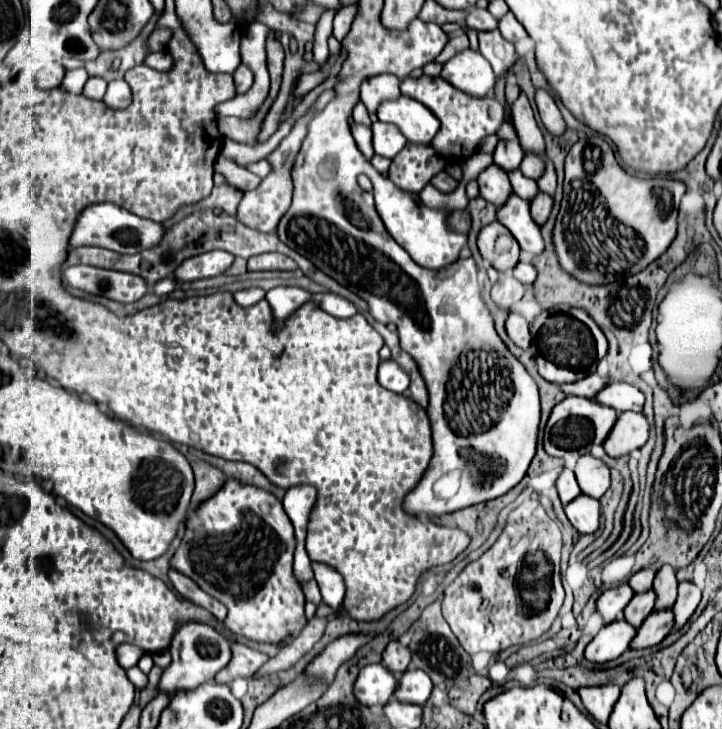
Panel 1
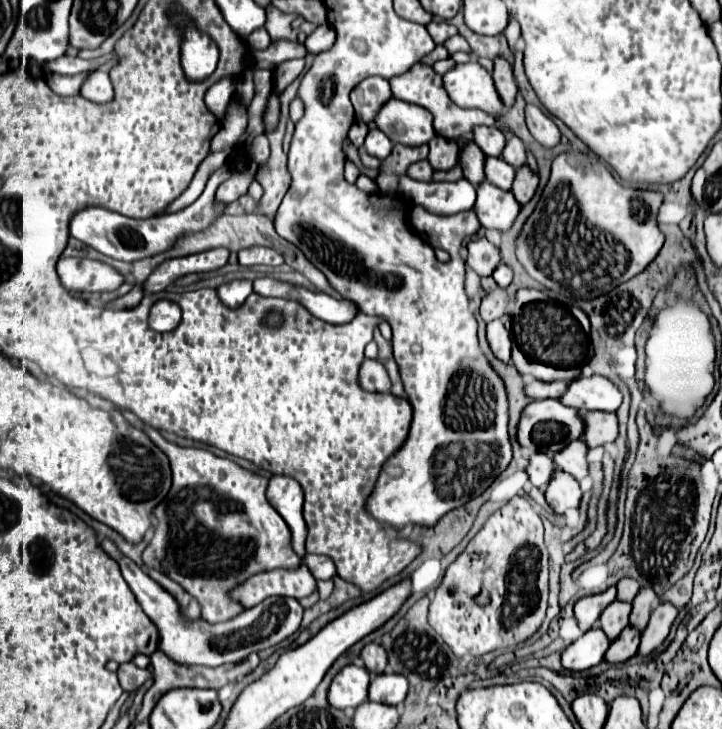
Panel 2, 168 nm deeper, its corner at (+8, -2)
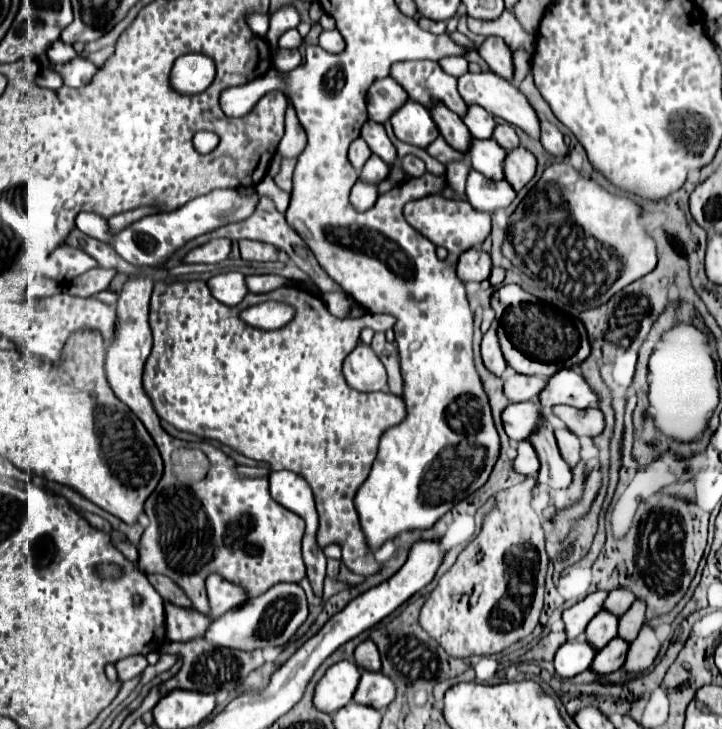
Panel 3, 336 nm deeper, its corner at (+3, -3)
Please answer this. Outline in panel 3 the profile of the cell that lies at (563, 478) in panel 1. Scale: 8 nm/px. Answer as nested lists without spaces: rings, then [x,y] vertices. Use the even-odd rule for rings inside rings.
[[[521,440],[517,446],[517,458],[513,460],[513,468],[519,474],[525,476],[535,476],[537,468],[539,468],[539,460],[537,454],[533,452],[533,446],[529,444],[529,440]]]

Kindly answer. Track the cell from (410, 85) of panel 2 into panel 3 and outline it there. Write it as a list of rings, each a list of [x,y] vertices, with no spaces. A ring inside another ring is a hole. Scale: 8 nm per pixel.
[[[395,62],[389,76],[397,80],[409,94],[411,100],[431,106],[435,100],[445,102],[445,106],[459,116],[465,114],[467,104],[457,92],[457,78],[445,74],[437,62]]]

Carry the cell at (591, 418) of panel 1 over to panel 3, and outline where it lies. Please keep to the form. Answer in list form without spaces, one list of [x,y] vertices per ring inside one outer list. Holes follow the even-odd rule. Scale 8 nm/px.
[[[535,402],[509,404],[501,414],[503,430],[511,440],[527,440],[529,432],[533,432],[541,416],[543,416],[541,404],[535,404]]]

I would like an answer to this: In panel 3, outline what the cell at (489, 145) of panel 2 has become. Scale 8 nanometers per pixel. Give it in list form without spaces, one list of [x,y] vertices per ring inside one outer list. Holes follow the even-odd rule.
[[[471,104],[467,106],[467,112],[463,116],[465,126],[469,128],[473,138],[491,138],[493,136],[493,116],[489,112],[485,112],[485,108]]]

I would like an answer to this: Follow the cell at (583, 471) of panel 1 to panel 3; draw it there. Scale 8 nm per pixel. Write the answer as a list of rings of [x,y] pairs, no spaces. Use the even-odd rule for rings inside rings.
[[[555,428],[555,438],[557,438],[559,452],[567,460],[567,464],[569,466],[577,464],[579,462],[579,450],[581,450],[577,436],[573,436],[573,432],[569,432],[567,428]]]

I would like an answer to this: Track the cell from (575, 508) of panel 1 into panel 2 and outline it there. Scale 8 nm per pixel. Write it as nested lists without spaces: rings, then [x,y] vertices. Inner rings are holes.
[[[556,469],[552,483],[546,487],[546,501],[556,513],[564,515],[568,509],[580,507],[582,489],[576,479],[572,479],[570,475],[564,475],[564,471]]]

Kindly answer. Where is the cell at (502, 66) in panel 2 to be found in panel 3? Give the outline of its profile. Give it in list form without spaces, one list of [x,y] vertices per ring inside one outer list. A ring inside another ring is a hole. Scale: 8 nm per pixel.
[[[489,36],[483,40],[483,44],[479,46],[479,56],[489,64],[489,68],[511,80],[513,78],[513,62],[511,62],[511,48],[503,42],[503,38],[499,36]]]

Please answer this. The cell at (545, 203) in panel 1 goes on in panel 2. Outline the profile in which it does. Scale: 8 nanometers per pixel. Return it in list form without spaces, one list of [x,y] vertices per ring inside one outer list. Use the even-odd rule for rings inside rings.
[[[524,165],[518,173],[516,173],[516,179],[514,179],[514,187],[512,187],[512,193],[516,197],[516,201],[520,205],[526,205],[534,193],[538,189],[538,175],[534,175],[528,165]]]

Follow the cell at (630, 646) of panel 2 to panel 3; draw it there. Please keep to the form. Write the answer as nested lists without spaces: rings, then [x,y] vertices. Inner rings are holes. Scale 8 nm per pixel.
[[[613,638],[605,648],[601,648],[595,654],[595,660],[591,664],[591,672],[603,676],[603,674],[611,674],[615,670],[619,670],[625,662],[625,652],[627,652],[629,644],[625,644],[625,640],[621,638]]]

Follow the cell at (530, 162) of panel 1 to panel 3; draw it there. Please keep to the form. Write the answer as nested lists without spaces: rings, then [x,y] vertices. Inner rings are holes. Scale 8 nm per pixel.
[[[497,124],[495,130],[493,130],[493,138],[501,144],[501,148],[509,150],[509,148],[517,148],[519,144],[519,138],[513,130],[513,126],[507,126],[507,124]]]

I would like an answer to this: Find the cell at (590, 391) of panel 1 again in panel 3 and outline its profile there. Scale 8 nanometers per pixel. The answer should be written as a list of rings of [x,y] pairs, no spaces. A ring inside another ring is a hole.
[[[513,374],[513,376],[505,376],[503,396],[509,402],[527,402],[527,400],[537,398],[543,386],[545,386],[543,378],[525,376],[525,374]]]

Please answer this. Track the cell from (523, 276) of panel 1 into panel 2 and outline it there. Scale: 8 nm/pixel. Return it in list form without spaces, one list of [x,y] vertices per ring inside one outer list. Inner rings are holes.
[[[500,265],[500,267],[492,273],[492,277],[496,279],[496,283],[498,283],[500,287],[508,287],[508,285],[512,283],[512,279],[514,279],[514,271],[512,271],[508,265]]]

